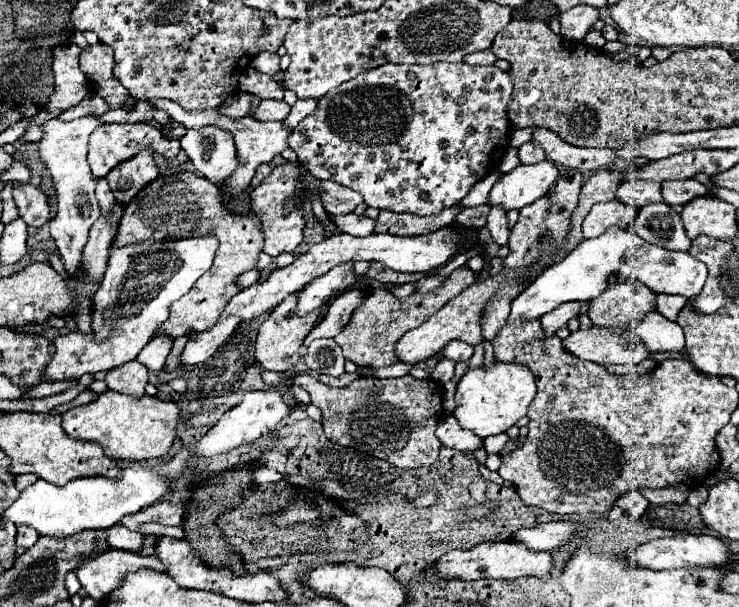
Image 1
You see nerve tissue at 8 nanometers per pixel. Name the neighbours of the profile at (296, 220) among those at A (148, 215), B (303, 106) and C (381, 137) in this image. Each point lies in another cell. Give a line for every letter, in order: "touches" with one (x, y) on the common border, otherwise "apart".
A: touches (260, 227)
B: apart
C: touches (303, 163)

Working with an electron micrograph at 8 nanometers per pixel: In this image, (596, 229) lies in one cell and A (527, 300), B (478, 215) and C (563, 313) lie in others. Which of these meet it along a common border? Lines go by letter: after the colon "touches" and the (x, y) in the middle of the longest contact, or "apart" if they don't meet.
A: touches (605, 230)
B: apart
C: apart

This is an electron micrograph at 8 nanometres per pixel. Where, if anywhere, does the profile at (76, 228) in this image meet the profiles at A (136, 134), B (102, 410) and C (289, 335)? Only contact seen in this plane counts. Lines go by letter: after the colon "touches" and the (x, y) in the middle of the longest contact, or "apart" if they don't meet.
A: touches (87, 152)
B: apart
C: apart

